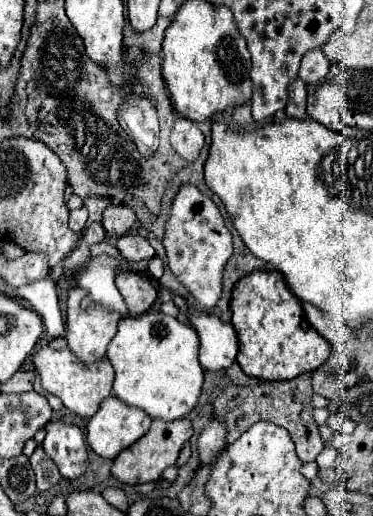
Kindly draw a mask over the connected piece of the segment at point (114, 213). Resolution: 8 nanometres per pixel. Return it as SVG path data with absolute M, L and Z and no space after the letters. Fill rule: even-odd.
M124 204L108 206L104 210L104 216L102 216L102 226L104 226L108 236L124 236L124 234L128 234L128 230L132 228L134 222L136 222L134 212Z

